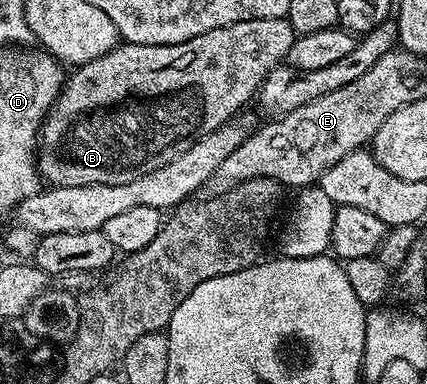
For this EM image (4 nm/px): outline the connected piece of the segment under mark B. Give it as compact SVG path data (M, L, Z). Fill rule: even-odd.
M251 18L247 22L235 22L231 26L223 26L215 30L207 30L207 34L199 34L199 38L191 38L187 42L178 44L131 44L118 43L107 54L95 58L91 62L80 65L77 72L68 77L65 87L62 88L52 108L41 121L41 134L37 137L35 155L37 170L41 173L42 181L46 185L58 188L59 186L79 186L80 184L122 184L135 182L135 178L143 178L143 174L151 174L151 170L159 170L167 166L167 162L175 162L179 154L191 150L195 142L199 142L207 134L211 134L224 124L230 123L233 116L249 99L258 95L261 84L277 67L284 65L289 58L289 51L295 42L297 33L294 32L288 19L279 18Z

